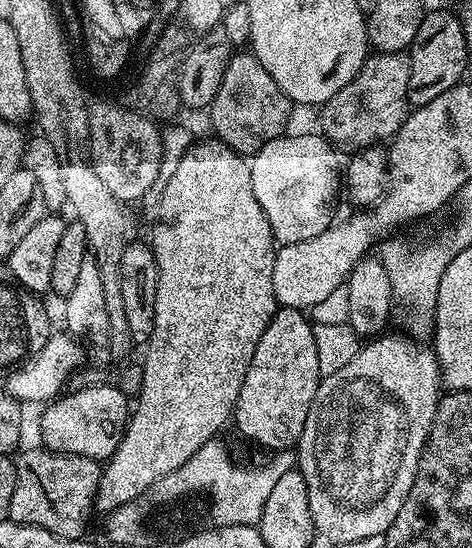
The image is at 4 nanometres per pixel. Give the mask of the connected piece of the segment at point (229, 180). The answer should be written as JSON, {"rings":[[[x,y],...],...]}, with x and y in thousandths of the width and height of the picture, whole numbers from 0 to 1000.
{"rings":[[[464,257],[449,261],[417,259],[386,286],[383,299],[377,301],[369,323],[360,323],[358,336],[352,338],[352,352],[343,352],[343,367],[331,378],[326,398],[331,409],[322,414],[322,436],[318,449],[331,471],[331,489],[335,491],[335,527],[326,542],[326,600],[311,622],[305,648],[305,679],[297,684],[297,723],[284,728],[284,741],[271,759],[271,777],[265,785],[258,805],[237,836],[218,847],[212,861],[212,883],[203,894],[203,914],[199,920],[206,934],[235,936],[248,932],[258,922],[286,918],[314,894],[328,891],[339,876],[350,874],[369,856],[386,856],[428,812],[436,812],[449,801],[460,799],[475,777],[485,777],[494,763],[504,717],[513,717],[513,695],[521,695],[521,673],[538,651],[538,637],[572,586],[583,578],[589,555],[581,535],[581,476],[589,445],[585,434],[576,431],[572,403],[564,403],[564,389],[555,374],[547,374],[547,359],[538,359],[538,338],[534,336],[534,299],[519,285]]]}

